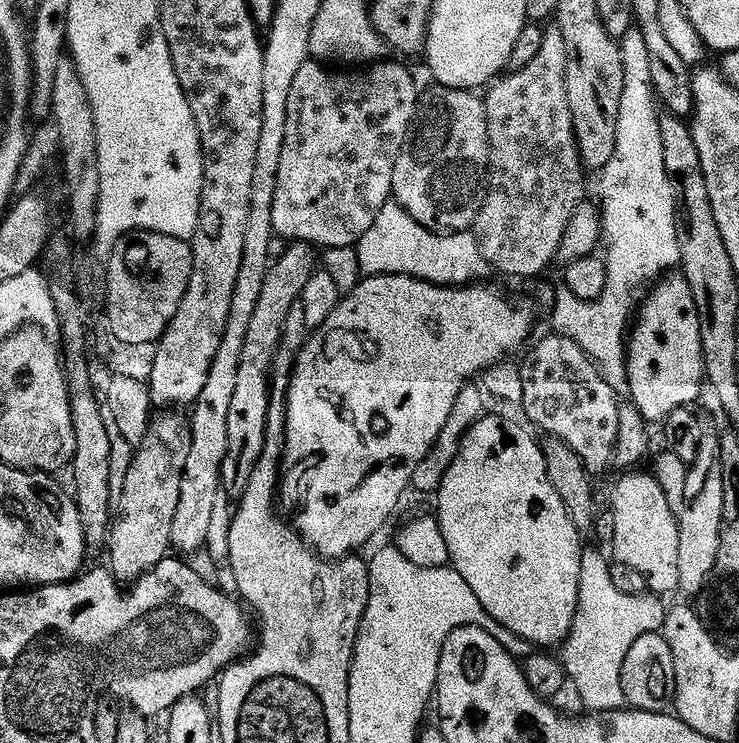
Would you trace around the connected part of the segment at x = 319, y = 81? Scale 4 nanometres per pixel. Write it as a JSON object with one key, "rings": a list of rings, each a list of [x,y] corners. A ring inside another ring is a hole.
{"rings":[[[309,62],[298,70],[294,77],[294,87],[290,89],[290,106],[288,107],[288,121],[286,122],[286,142],[282,142],[282,166],[278,166],[278,186],[274,194],[274,218],[272,231],[279,239],[289,242],[310,244],[320,250],[330,248],[351,248],[359,244],[360,239],[374,226],[374,218],[378,218],[378,210],[390,202],[392,183],[394,182],[394,166],[398,162],[404,143],[409,138],[410,129],[416,119],[416,110],[422,100],[422,92],[416,89],[416,80],[412,72],[404,64],[388,64],[389,62],[373,63],[359,76],[359,71],[340,70],[331,72],[331,67],[320,62]]]}

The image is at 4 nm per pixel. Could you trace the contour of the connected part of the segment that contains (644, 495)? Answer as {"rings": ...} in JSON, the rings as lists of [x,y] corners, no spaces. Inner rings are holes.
{"rings":[[[632,472],[616,484],[612,492],[610,510],[614,514],[615,533],[610,545],[615,562],[625,563],[631,569],[638,570],[652,594],[676,592],[678,582],[678,538],[680,521],[677,509],[666,502],[662,486],[658,486],[655,475],[644,472]]]}

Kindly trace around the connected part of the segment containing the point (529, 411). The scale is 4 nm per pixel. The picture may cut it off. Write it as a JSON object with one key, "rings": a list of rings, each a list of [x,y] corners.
{"rings":[[[551,334],[536,345],[520,364],[524,403],[522,411],[528,415],[529,425],[537,424],[548,436],[556,436],[588,469],[589,473],[611,469],[619,436],[618,394],[602,378],[596,363],[570,338]]]}

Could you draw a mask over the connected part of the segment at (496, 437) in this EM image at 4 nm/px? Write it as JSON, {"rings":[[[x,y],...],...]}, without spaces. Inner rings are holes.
{"rings":[[[485,414],[465,434],[439,492],[435,493],[434,515],[442,526],[442,538],[446,538],[451,567],[466,578],[486,614],[494,622],[502,622],[518,638],[548,650],[551,644],[563,645],[572,629],[580,597],[582,533],[574,526],[562,498],[558,498],[558,490],[550,486],[541,441],[536,441],[521,424],[504,416]]]}

